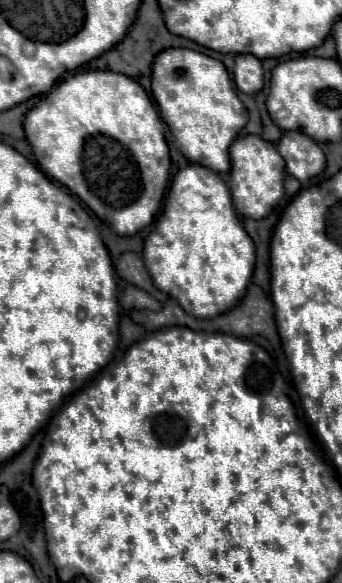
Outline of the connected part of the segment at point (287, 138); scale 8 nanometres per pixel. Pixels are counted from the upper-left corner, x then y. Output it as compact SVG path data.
M298 130L284 132L276 148L286 162L288 174L292 174L298 180L308 180L312 176L318 176L326 166L322 148L316 142L312 142L312 138L300 134Z

